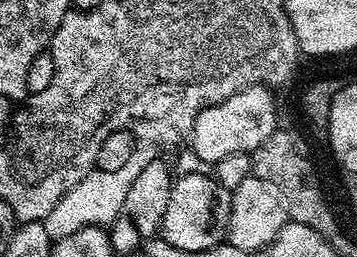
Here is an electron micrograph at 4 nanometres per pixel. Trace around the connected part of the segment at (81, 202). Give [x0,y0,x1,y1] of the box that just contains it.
[45,147,155,239]

